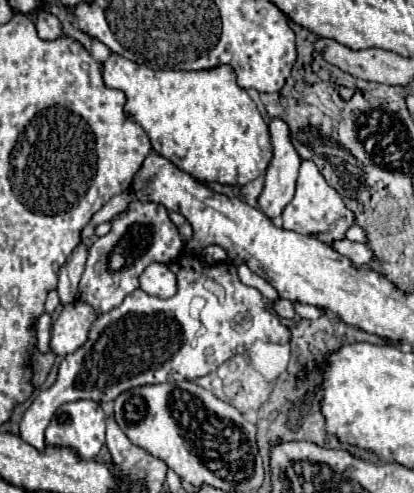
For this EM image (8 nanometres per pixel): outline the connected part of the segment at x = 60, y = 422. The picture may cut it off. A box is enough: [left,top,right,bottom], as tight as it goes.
[46,400,106,460]

